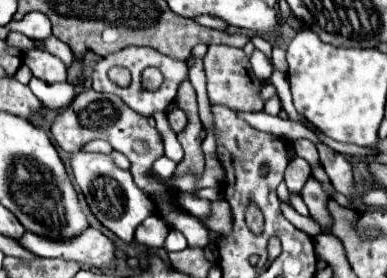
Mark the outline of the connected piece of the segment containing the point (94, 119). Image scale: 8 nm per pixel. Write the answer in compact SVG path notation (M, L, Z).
M84 88L74 100L72 104L60 112L60 116L54 120L52 124L52 136L58 142L58 146L66 152L78 152L86 142L90 140L106 140L110 142L110 146L118 152L122 152L128 160L130 160L130 172L134 176L134 180L144 186L146 172L152 168L154 160L158 160L164 154L162 148L162 138L156 132L156 128L152 128L146 120L146 116L134 112L132 108L128 108L118 96L114 94L100 94L94 88Z

